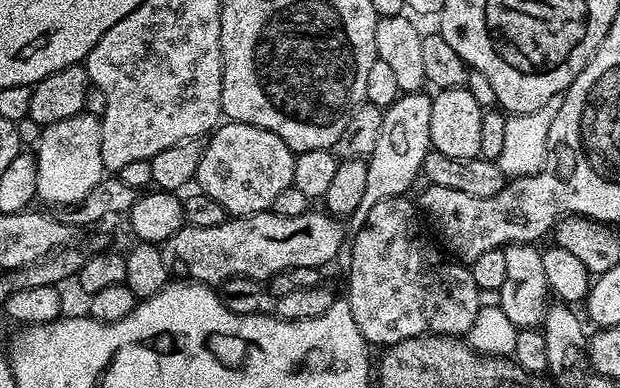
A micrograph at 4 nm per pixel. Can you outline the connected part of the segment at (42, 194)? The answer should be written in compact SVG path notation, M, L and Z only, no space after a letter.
M84 111L69 119L61 119L61 123L43 126L41 139L33 149L37 163L37 197L40 202L43 200L51 205L74 207L104 179L99 122L100 118Z

